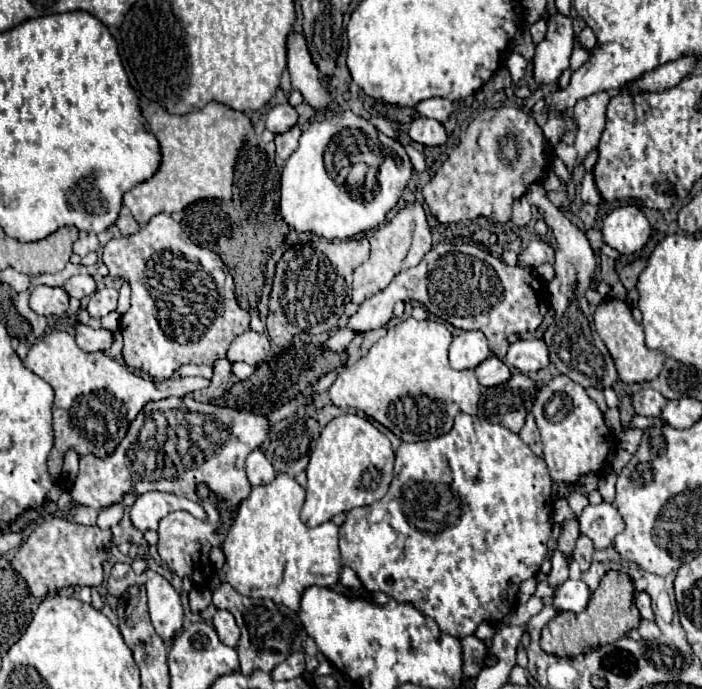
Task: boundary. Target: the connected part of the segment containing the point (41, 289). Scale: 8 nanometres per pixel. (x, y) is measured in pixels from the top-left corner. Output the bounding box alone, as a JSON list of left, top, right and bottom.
[29,286,69,316]

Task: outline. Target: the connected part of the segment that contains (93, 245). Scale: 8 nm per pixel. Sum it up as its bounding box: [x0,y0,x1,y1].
[73,232,100,258]

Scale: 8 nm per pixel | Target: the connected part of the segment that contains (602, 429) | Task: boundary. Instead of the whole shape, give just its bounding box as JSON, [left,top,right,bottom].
[533,376,613,484]

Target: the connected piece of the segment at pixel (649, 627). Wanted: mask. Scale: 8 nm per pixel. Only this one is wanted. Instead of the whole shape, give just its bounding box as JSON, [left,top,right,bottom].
[639,618,659,640]

